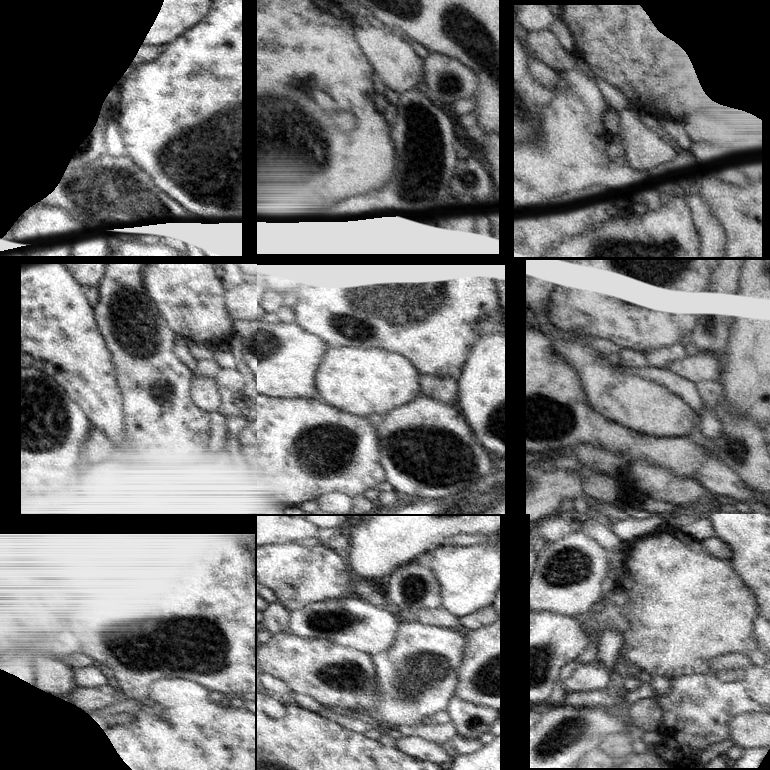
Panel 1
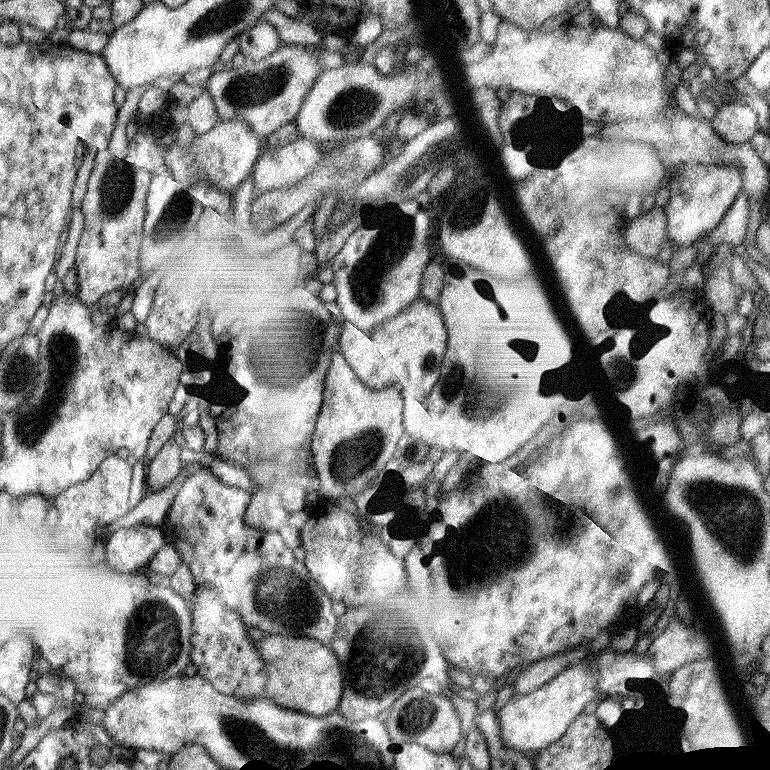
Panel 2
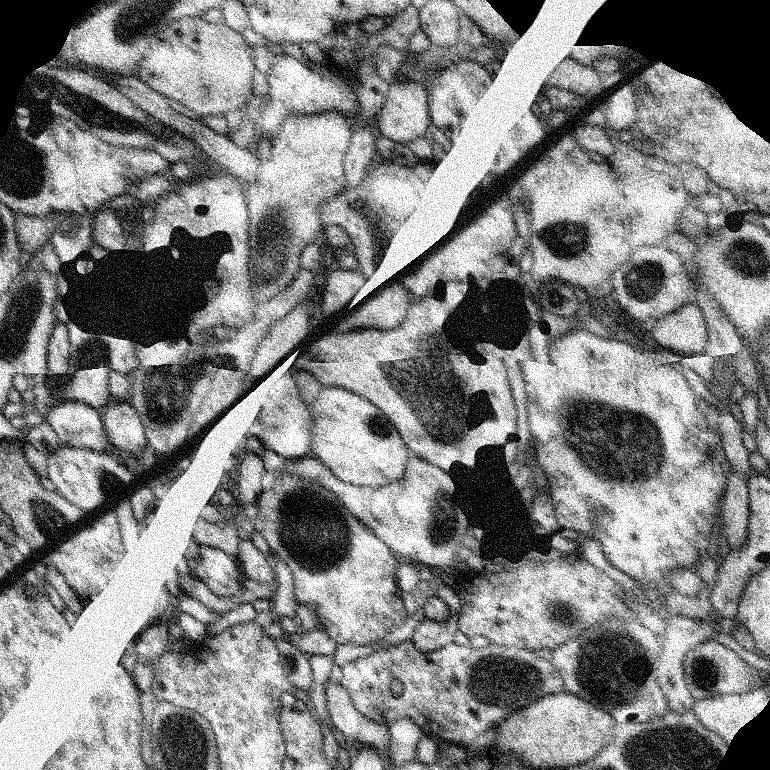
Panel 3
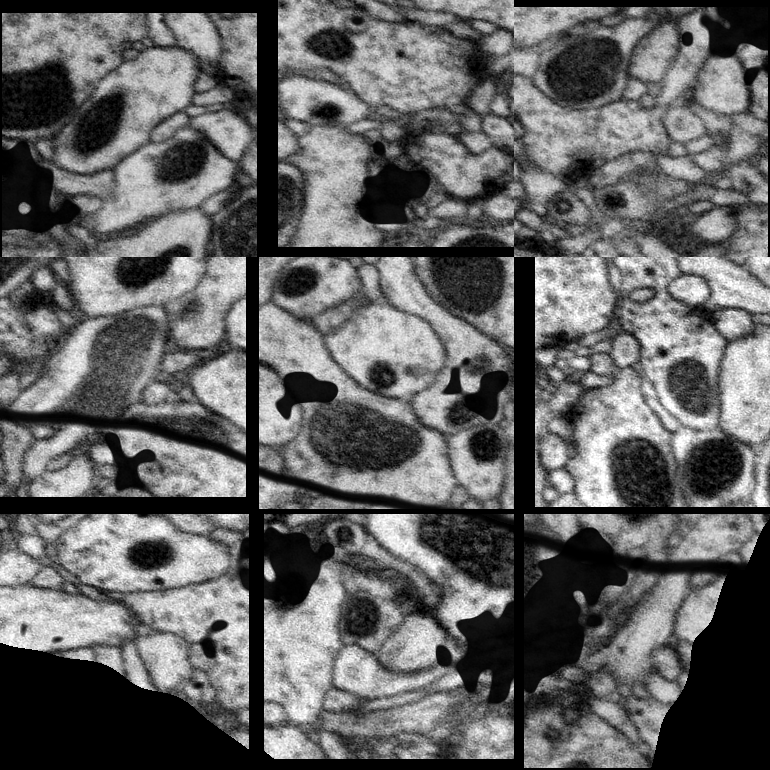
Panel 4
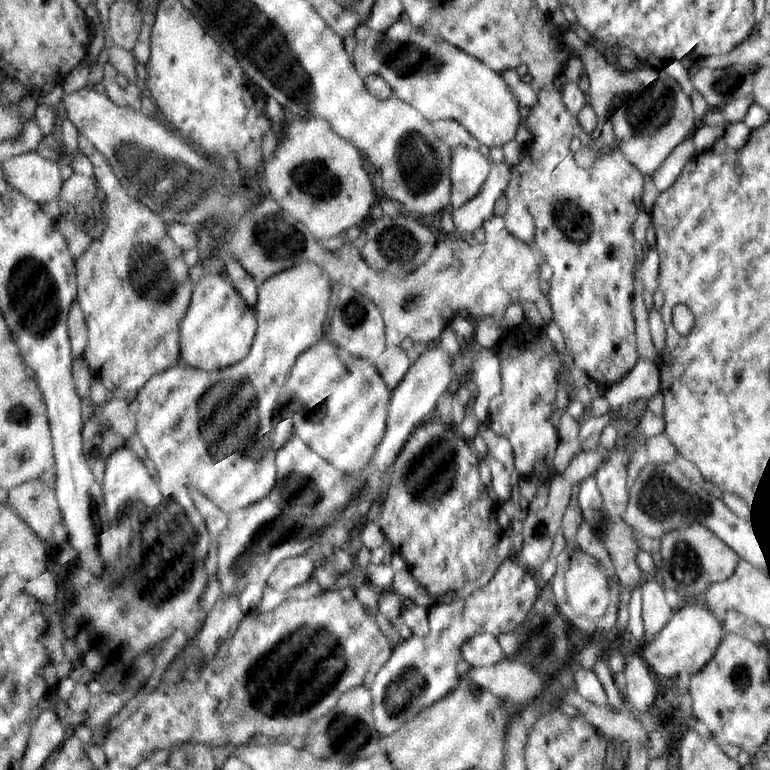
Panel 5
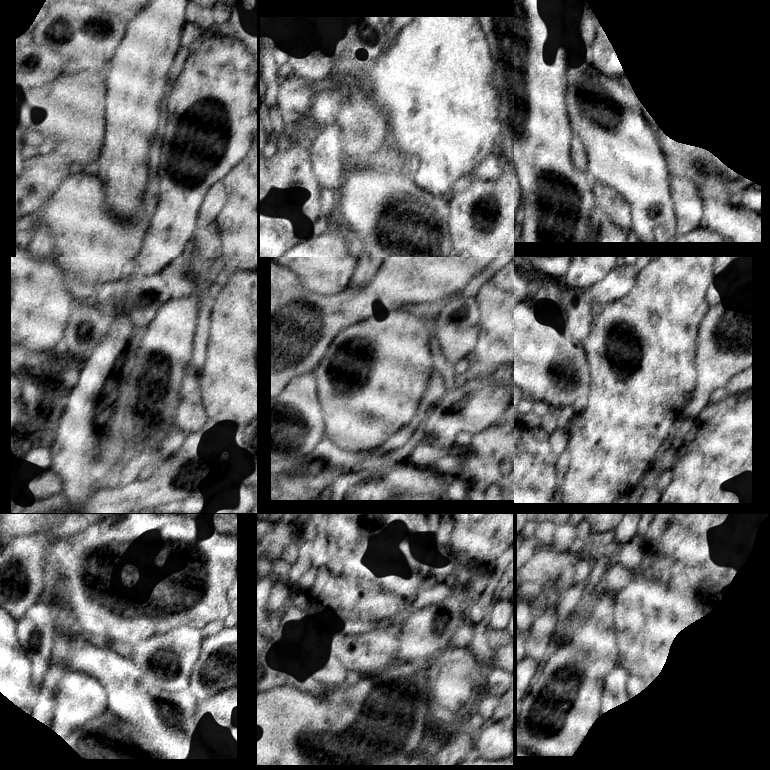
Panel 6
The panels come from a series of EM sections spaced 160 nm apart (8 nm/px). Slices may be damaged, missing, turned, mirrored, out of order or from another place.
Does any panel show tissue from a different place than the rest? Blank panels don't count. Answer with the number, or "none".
none

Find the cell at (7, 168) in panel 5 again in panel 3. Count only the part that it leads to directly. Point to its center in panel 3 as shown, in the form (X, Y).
(404, 115)

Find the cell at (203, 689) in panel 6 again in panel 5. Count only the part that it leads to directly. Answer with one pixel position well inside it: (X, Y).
(424, 670)

